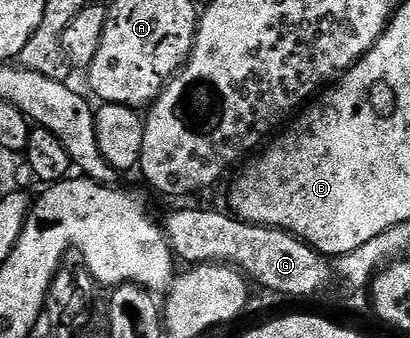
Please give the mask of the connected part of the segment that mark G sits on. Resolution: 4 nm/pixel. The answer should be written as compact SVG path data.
M179 208L176 212L169 213L167 220L162 221L165 243L182 263L184 260L184 265L228 265L239 269L248 281L255 283L256 280L261 287L268 288L271 292L280 292L283 295L280 297L283 298L314 297L311 295L321 291L326 286L327 279L332 279L332 269L323 253L310 248L304 240L298 240L292 232L287 232L284 228L269 228L265 224L250 224L248 220L240 220L238 216L224 212L214 212L211 208Z

